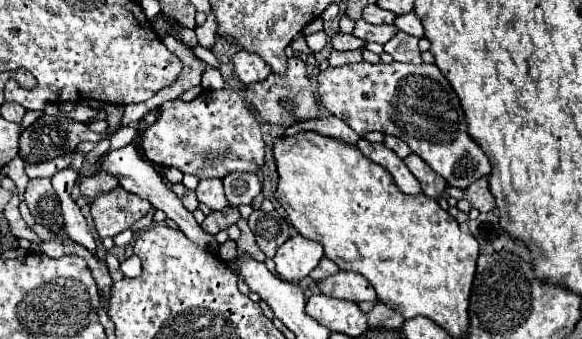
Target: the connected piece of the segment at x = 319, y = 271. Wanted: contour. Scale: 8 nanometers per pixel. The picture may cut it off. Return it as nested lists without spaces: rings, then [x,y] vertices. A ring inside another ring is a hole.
[[[323,257],[321,259],[321,263],[315,267],[315,271],[313,271],[313,275],[311,275],[311,279],[315,279],[315,281],[319,281],[319,279],[325,279],[325,277],[329,277],[329,275],[333,275],[333,273],[337,273],[339,271],[339,267],[331,261],[331,259],[327,259],[327,257]]]

